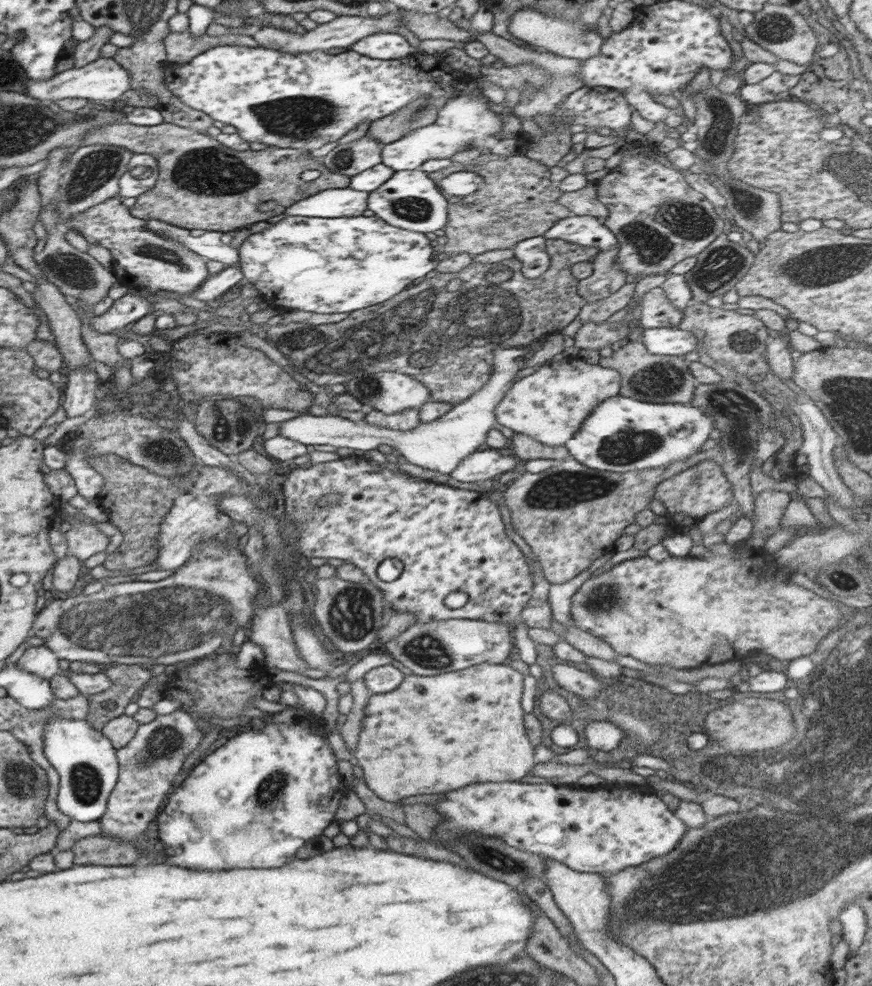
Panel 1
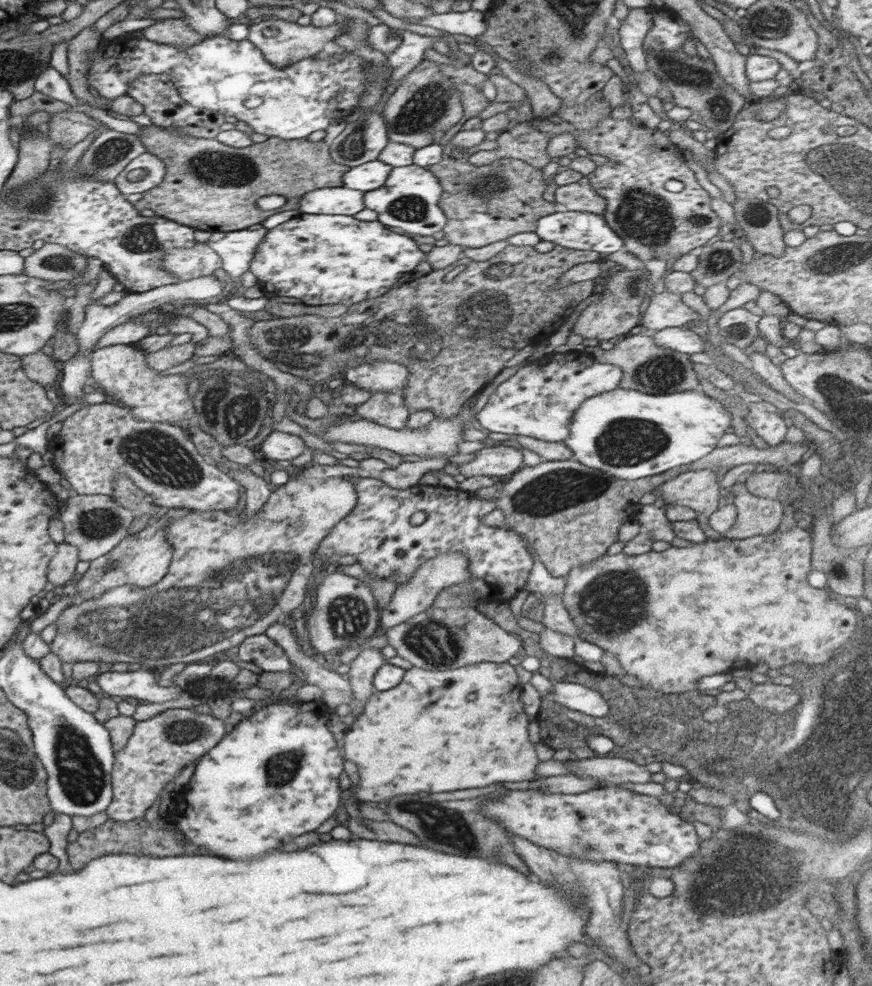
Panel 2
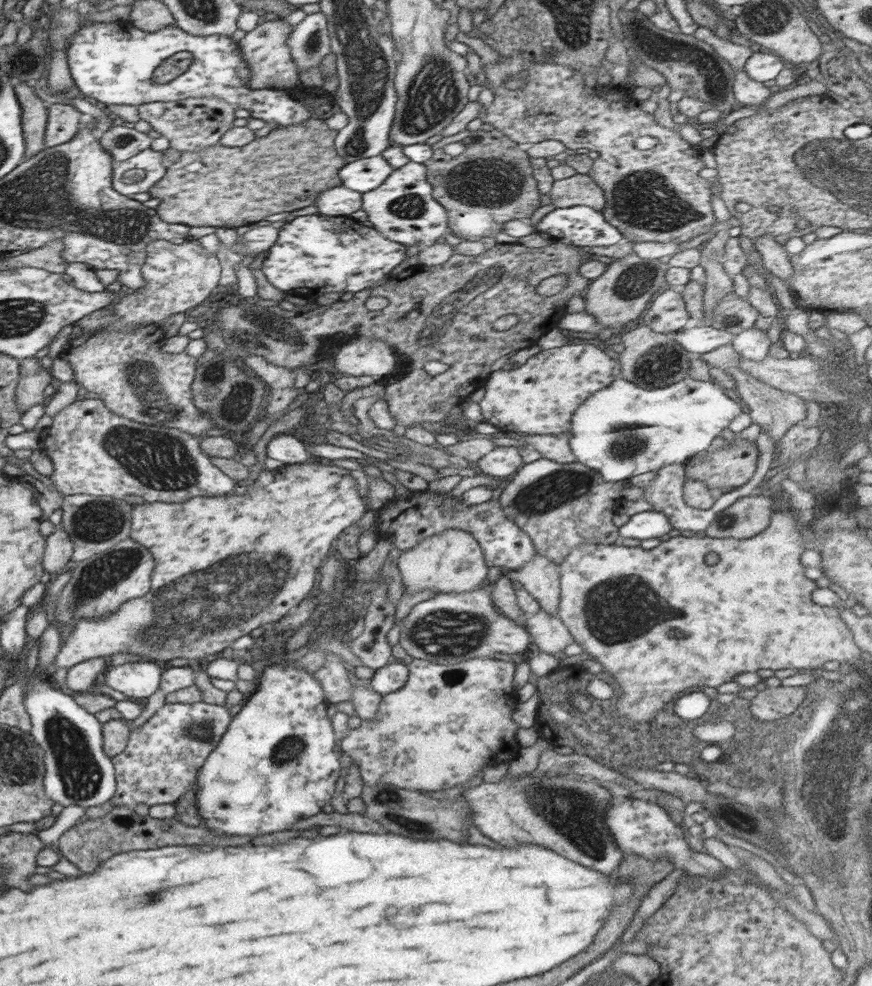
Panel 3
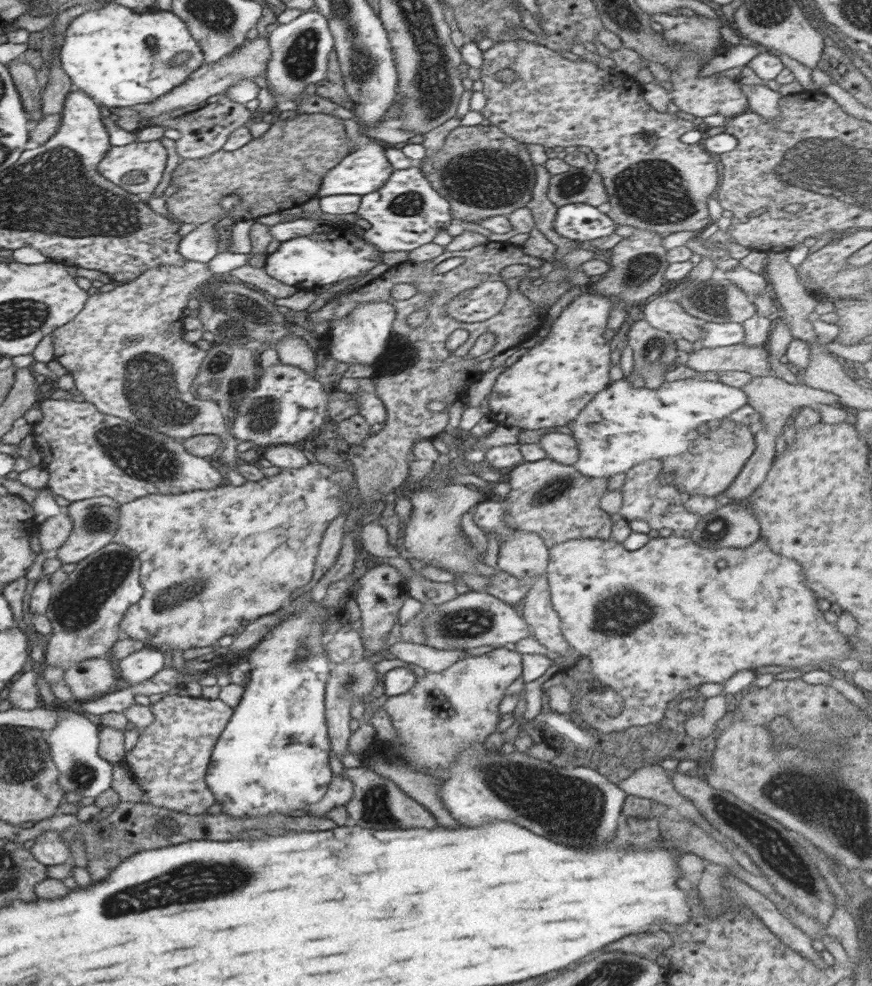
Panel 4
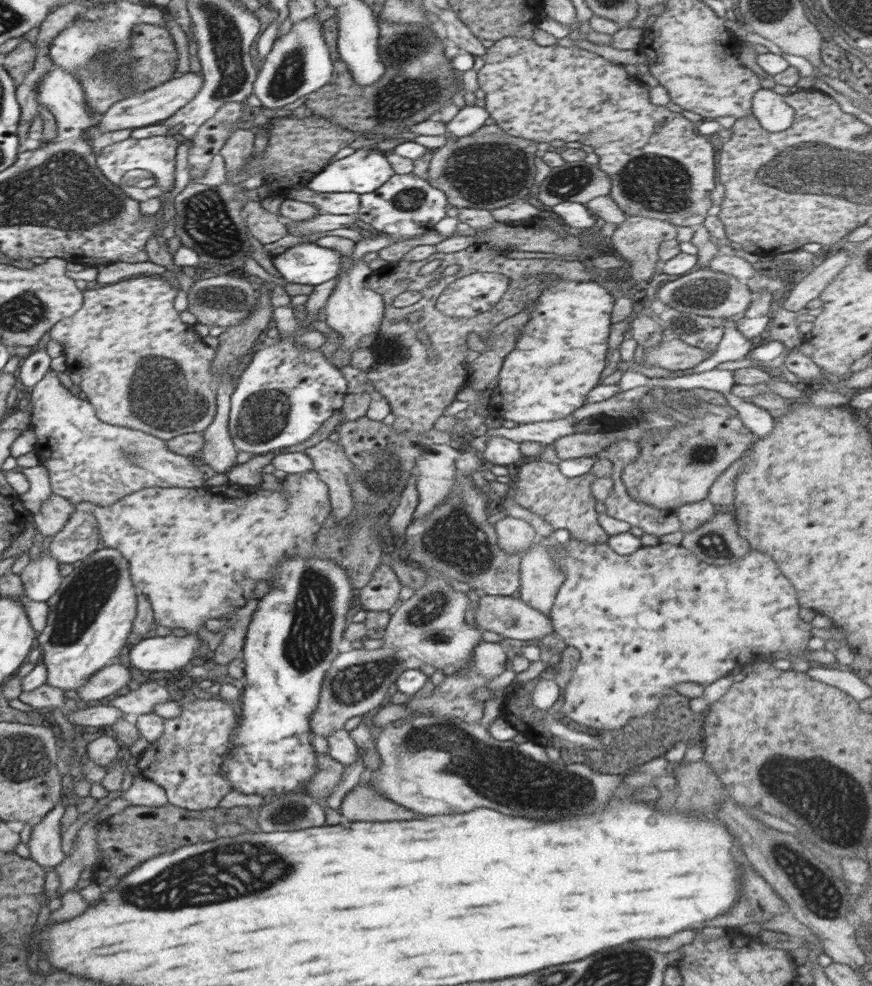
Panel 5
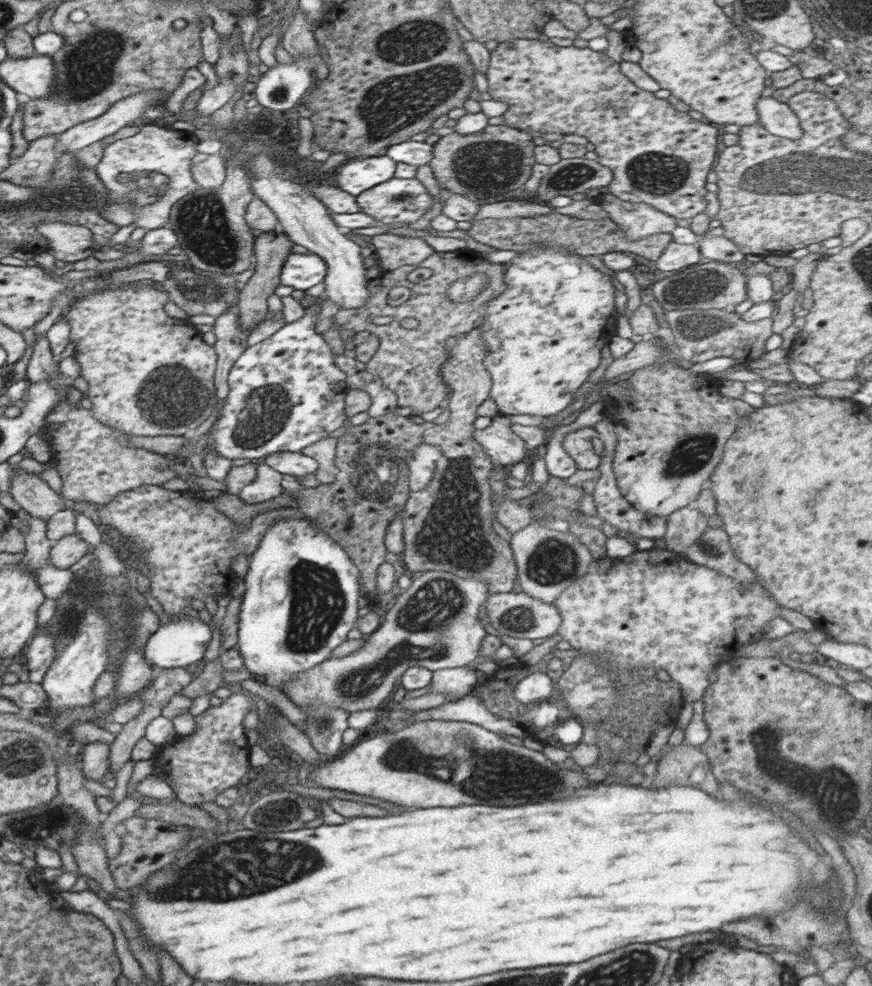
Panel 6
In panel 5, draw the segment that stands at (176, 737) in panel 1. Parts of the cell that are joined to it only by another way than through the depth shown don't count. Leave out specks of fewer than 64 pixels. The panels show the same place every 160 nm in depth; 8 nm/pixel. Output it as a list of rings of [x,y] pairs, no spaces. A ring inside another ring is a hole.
[[[182,698],[180,716],[164,719],[164,732],[158,740],[150,743],[150,746],[139,756],[137,762],[138,774],[148,781],[156,783],[166,792],[167,799],[174,806],[189,810],[201,811],[219,806],[222,797],[232,791],[232,783],[226,781],[221,775],[222,763],[234,754],[234,732],[238,726],[238,718],[232,705],[226,701],[212,699],[196,699],[185,701]]]

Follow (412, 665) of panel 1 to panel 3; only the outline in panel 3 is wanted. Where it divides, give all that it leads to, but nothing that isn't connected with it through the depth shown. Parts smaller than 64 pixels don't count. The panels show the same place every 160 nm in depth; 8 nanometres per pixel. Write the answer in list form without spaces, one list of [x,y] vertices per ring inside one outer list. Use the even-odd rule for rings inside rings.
[[[485,583],[474,592],[439,593],[433,598],[416,604],[401,626],[399,645],[407,652],[409,659],[420,659],[434,664],[464,662],[471,658],[492,658],[494,654],[510,654],[517,657],[519,653],[529,652],[532,638],[522,622],[510,622],[494,609],[491,597],[493,584]]]

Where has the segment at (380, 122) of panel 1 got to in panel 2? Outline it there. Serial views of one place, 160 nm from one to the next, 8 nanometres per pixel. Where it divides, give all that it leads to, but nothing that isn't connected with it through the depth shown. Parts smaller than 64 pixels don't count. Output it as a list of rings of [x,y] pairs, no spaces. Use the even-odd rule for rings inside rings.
[[[424,57],[420,65],[396,85],[397,89],[382,112],[390,141],[422,148],[434,143],[440,131],[450,129],[464,116],[463,102],[454,79],[442,75],[438,65]]]

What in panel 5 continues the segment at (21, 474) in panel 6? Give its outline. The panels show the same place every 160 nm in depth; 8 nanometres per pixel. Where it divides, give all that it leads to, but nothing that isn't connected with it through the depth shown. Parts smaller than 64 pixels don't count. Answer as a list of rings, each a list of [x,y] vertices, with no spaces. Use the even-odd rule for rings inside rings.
[[[51,494],[51,497],[43,502],[41,511],[32,515],[32,521],[44,538],[53,537],[64,529],[74,509],[75,505],[67,498]]]

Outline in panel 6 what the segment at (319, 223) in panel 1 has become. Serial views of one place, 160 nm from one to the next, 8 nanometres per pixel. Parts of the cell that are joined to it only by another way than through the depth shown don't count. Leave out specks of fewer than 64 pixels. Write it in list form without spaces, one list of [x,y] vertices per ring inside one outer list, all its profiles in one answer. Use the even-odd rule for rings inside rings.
[[[290,254],[280,274],[281,284],[306,291],[326,277],[326,262],[316,254]]]

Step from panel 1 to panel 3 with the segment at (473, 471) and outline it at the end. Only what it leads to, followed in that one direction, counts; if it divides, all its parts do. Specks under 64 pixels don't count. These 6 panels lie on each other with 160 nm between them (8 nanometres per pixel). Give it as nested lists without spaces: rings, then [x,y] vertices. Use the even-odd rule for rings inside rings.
[[[496,446],[494,450],[478,460],[474,470],[481,474],[489,474],[494,478],[504,479],[514,474],[524,464],[519,449],[514,446]]]

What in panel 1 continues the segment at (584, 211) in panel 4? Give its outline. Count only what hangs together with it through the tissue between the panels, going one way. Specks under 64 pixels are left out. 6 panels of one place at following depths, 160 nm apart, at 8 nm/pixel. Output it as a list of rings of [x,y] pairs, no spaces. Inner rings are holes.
[[[572,214],[554,223],[544,235],[546,239],[561,239],[584,248],[598,248],[599,251],[619,248],[617,236],[605,225],[603,219],[593,216]]]

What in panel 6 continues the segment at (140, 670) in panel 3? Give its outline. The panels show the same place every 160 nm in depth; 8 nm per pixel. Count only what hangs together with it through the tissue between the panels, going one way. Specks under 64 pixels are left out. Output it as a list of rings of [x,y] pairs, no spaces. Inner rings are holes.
[[[182,615],[172,618],[171,621],[164,625],[160,625],[160,628],[148,637],[143,656],[150,665],[156,666],[157,669],[195,668],[196,664],[204,662],[204,652],[206,652],[206,647],[211,638],[210,623],[204,623],[199,618]]]

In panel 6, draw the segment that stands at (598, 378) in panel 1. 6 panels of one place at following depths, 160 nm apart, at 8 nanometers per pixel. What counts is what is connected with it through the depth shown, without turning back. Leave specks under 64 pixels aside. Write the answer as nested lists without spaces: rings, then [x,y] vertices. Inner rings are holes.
[[[534,245],[530,246],[530,249],[518,253],[518,257],[510,260],[510,265],[506,268],[504,274],[504,284],[506,284],[507,290],[500,296],[493,298],[488,304],[487,308],[484,308],[486,314],[482,315],[482,325],[478,327],[483,338],[484,346],[487,354],[485,355],[484,366],[489,372],[493,388],[491,389],[490,398],[496,402],[499,413],[501,414],[533,414],[534,416],[554,417],[558,416],[559,412],[562,412],[564,408],[570,406],[570,403],[575,398],[575,393],[578,388],[586,382],[586,379],[590,376],[590,372],[596,370],[601,363],[602,348],[607,346],[611,338],[617,334],[617,310],[615,308],[615,295],[616,288],[612,283],[612,278],[606,274],[602,274],[590,265],[586,257],[578,255],[576,251],[566,249],[566,247],[548,247],[548,245]]]

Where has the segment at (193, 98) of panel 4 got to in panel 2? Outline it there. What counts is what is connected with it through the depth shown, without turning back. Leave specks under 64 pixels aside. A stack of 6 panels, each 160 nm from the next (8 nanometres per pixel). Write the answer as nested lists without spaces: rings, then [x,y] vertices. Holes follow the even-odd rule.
[[[265,18],[249,26],[247,40],[262,52],[263,57],[278,68],[293,65],[295,62],[313,57],[321,52],[326,45],[334,43],[334,38],[343,33],[343,24],[334,23],[320,28],[312,25],[302,26],[298,23],[288,22],[283,19]]]

